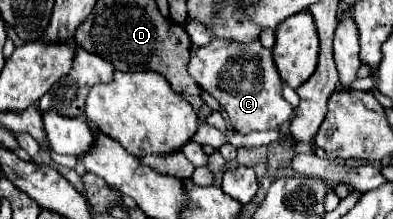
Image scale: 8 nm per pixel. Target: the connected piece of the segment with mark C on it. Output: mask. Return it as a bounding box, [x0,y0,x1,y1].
[187,41,293,133]

